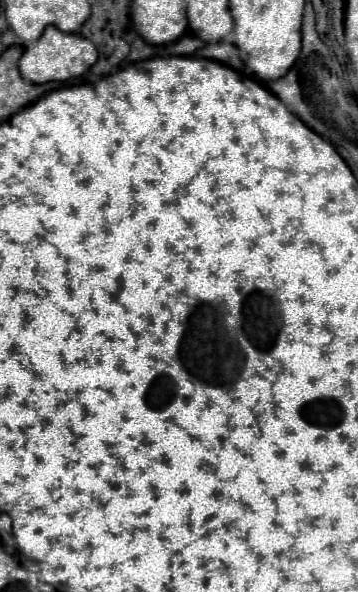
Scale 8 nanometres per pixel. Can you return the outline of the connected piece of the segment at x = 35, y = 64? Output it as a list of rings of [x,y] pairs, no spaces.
[[[49,25],[43,35],[33,41],[19,59],[21,75],[31,83],[45,83],[45,81],[65,81],[85,73],[97,61],[97,49],[83,37],[73,33],[61,33],[53,25]]]

